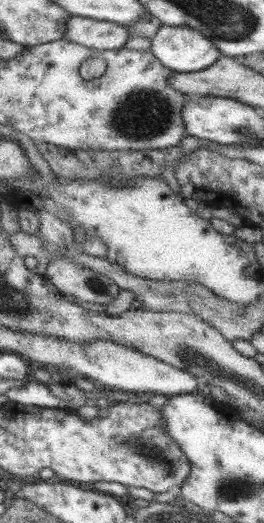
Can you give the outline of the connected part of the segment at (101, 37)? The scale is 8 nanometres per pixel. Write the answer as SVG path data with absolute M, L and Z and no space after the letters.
M71 16L66 38L98 50L121 49L130 38L125 25L90 17Z

